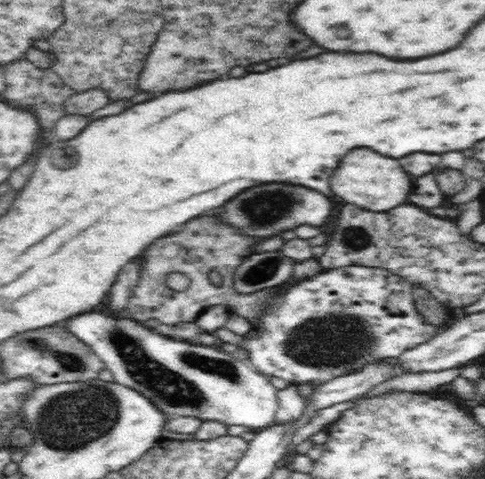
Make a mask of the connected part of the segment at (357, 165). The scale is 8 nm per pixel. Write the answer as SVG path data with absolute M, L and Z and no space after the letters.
M350 150L350 154L346 154L346 158L340 162L338 170L334 170L330 186L334 194L348 204L356 204L364 210L386 212L408 200L412 178L400 168L396 160L384 158L374 150Z

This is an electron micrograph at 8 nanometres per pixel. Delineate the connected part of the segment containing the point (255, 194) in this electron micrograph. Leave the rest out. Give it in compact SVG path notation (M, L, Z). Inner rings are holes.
M264 184L250 188L242 196L236 196L224 206L224 212L218 214L224 222L239 228L250 236L273 236L282 230L292 230L300 224L322 226L332 216L332 202L320 192L306 190L304 186L288 186L288 184Z

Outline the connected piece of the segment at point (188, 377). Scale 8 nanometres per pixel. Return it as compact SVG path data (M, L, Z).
M86 312L65 322L68 330L90 347L122 386L149 398L164 414L204 421L239 424L249 430L264 429L275 422L278 389L248 359L234 360L227 352L194 346L156 334L134 320L118 320L100 312Z

